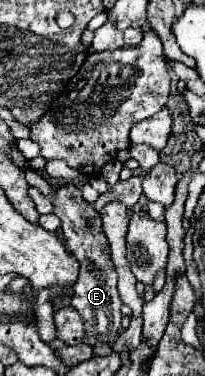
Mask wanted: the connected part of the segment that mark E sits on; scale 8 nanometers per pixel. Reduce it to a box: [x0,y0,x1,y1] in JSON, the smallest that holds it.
[53,177,121,355]

